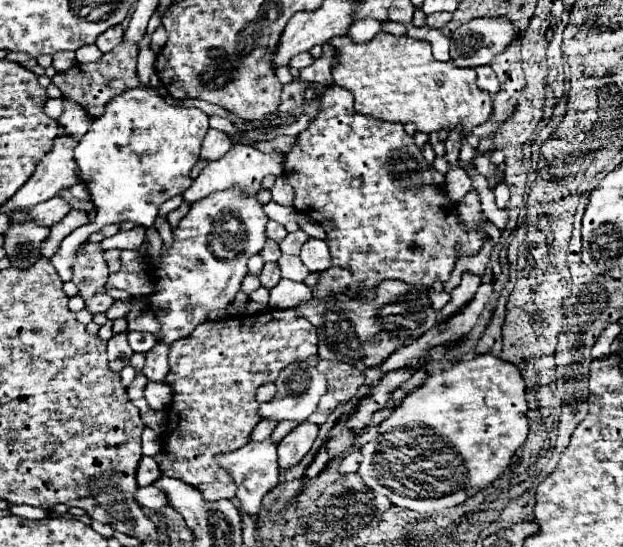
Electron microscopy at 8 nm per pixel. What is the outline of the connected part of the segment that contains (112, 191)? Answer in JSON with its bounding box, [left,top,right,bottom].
[50,86,209,282]

